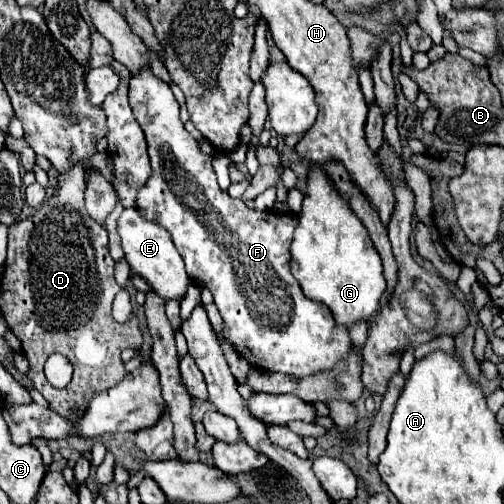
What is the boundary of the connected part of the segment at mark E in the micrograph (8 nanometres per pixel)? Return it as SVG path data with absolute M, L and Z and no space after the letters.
M125 208L117 226L119 226L119 236L123 240L125 258L131 264L131 270L141 274L163 300L181 302L185 292L187 292L189 278L187 278L187 272L185 272L183 258L175 250L175 244L171 242L171 236L167 234L167 230L163 230L161 226L141 218L135 208Z

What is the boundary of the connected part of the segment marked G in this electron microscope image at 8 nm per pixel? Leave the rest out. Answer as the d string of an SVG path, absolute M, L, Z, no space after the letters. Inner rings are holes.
M319 164L309 166L307 192L299 212L299 226L291 242L291 272L309 300L325 304L335 322L351 328L361 318L371 318L385 292L383 264L367 234L367 228L351 214L351 208L327 182Z

